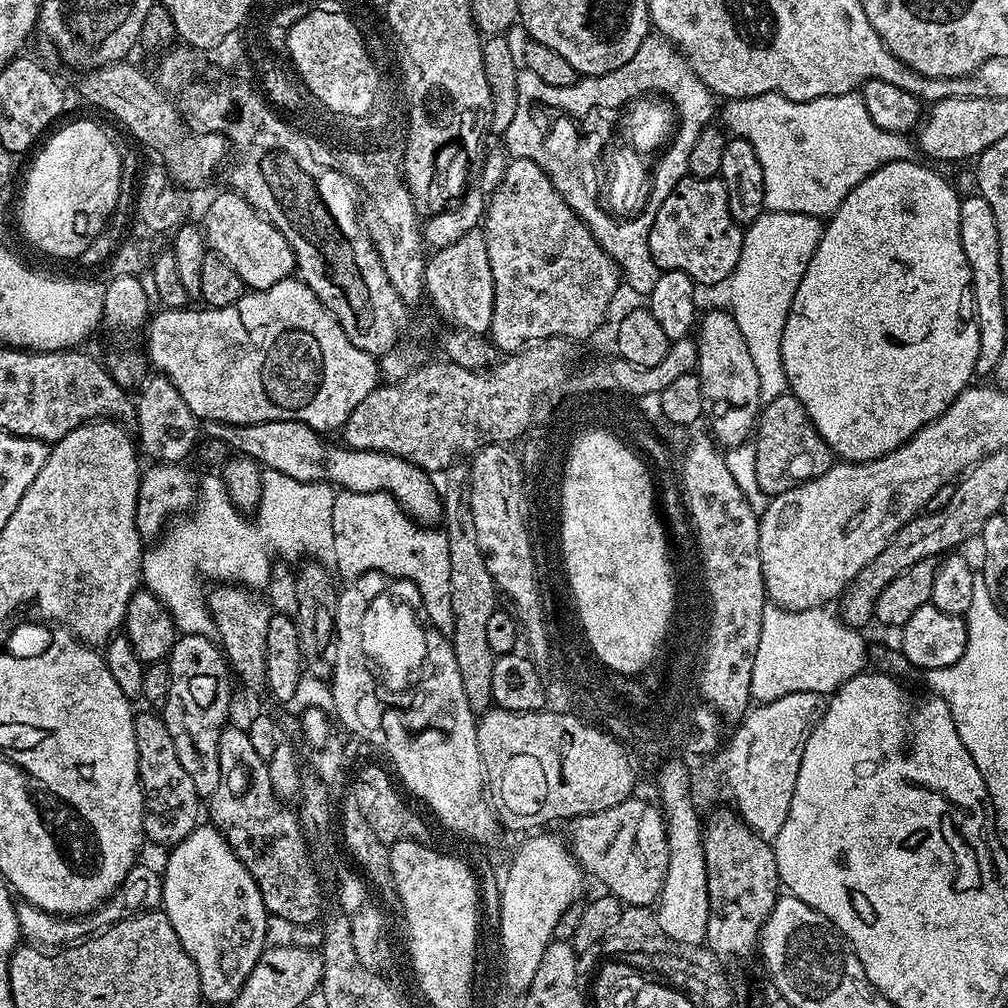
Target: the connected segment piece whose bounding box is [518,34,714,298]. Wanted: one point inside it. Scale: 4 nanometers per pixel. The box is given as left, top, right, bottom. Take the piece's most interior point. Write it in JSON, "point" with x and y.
{"point":[624,237]}

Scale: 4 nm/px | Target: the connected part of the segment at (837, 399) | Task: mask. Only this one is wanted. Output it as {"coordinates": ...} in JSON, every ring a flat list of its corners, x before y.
{"coordinates":[[911,159,896,160,892,164,882,166,878,170,874,170,874,174,870,174,858,186,854,186,854,190,850,190,850,194,841,202,840,207,832,213,830,219,824,224,824,237,818,242,818,246,814,250,814,258,810,258,810,266,806,266,806,274,802,274,802,282,798,282,798,290,794,294,794,302,790,306,790,315,786,318,786,326,782,330,782,366,786,370,786,378,791,395,796,396,802,402,802,406,806,410,806,414,812,419,812,424,816,428,816,433,824,439,825,444,832,449,833,453,841,461,844,462,863,462,865,460,877,460,886,454,901,448,920,428,925,428,932,420,937,420,949,406,958,398,960,392,969,387,973,383,976,376,976,363,978,362,978,338,980,337,979,327,971,326,967,328,964,325,964,300,966,304,966,293,970,288,970,269,968,259,962,250,962,238,960,237,960,201,957,189,952,188,939,176,936,172,931,172,928,168,923,168,920,164,912,164]]}

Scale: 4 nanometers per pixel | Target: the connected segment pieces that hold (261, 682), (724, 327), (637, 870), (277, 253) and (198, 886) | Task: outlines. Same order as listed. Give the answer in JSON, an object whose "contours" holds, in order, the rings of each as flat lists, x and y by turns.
{"contours":[[[218,586,213,593,209,593,206,603,213,616,213,625,216,634,219,634,220,644,235,674,240,678,244,696,251,705,260,703,267,693,268,679,266,678,266,638,269,636,269,622,273,609,252,592,247,592,247,587]],[[731,311,708,312,705,316,703,313,698,320,698,332,699,328,698,375,702,382,702,406,706,413,706,421,708,420,709,424,707,427,710,429,711,435,725,449,736,448,753,435,762,407,758,374,754,371,754,361,750,359,750,350,746,350,746,342,742,338,742,330,738,330,738,322,732,317]],[[629,798,610,810,587,812,571,821,572,844,570,851,577,864,589,877,597,876,605,884,607,891,619,896,625,905,655,905,667,874,668,846,665,818,655,803,647,804,644,800]],[[234,190,227,191,213,198,202,219,202,231,209,249,230,262,245,287,253,291,268,289,280,280,287,279,295,269,295,256,285,236,257,212,247,199]],[[201,823,167,856,168,861,162,867,162,911,196,964,200,974,201,997,205,1001,213,1000,220,1006,227,1005,238,995,266,947,264,939,268,936,270,913,264,908,260,887,254,882,247,866,237,858,224,833,211,823]]]}

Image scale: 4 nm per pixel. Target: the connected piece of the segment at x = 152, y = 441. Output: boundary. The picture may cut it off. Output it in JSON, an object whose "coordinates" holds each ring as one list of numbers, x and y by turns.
{"coordinates":[[163,374,153,375,141,387,142,394,136,400,134,416,138,422,138,444,152,460,163,463,181,463,200,436,198,418,186,405,172,380]]}

